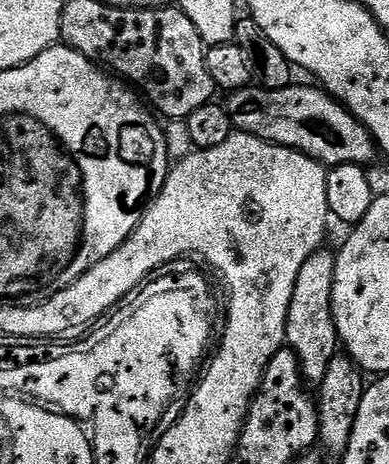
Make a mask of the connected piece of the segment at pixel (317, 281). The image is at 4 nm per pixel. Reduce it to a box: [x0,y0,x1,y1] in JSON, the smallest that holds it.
[286,249,340,387]

